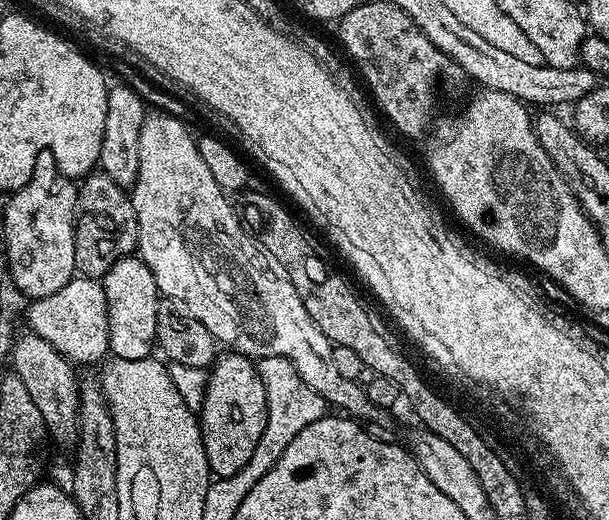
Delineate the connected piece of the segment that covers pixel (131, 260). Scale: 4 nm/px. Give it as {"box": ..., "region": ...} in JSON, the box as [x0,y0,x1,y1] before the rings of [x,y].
{"box":[102,255,161,360],"region":[[[139,255],[123,256],[102,278],[106,306],[110,318],[110,342],[112,356],[127,360],[146,360],[153,355],[158,326],[158,306],[161,302],[160,291],[150,274],[150,266]]]}

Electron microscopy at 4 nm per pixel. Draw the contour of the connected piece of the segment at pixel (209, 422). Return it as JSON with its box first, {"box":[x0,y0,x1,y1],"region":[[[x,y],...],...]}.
{"box":[198,353,268,479],"region":[[[223,353],[216,358],[209,374],[198,419],[209,471],[220,479],[236,474],[249,462],[268,421],[268,403],[265,384],[251,357]]]}

